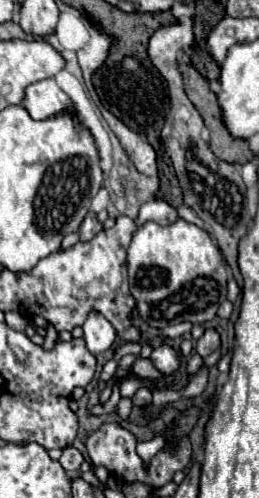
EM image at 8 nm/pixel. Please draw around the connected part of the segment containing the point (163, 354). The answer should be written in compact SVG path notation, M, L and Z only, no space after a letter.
M167 343L155 347L155 349L151 351L151 355L149 355L149 361L153 363L153 367L155 367L159 373L165 373L165 375L167 375L167 373L175 373L175 371L179 369L179 365L181 365L179 353L177 353L173 347L169 347Z

